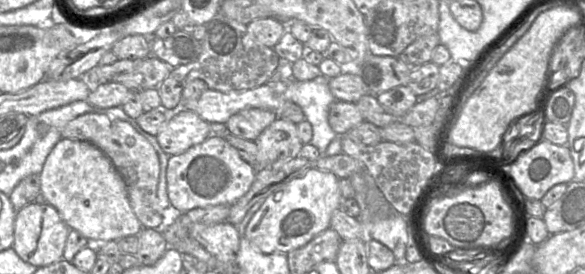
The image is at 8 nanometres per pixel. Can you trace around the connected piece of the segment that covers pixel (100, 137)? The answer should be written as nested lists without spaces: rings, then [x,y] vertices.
[[[89,112],[69,121],[62,130],[62,138],[88,141],[103,151],[122,176],[127,187],[130,206],[143,228],[164,227],[170,217],[158,204],[159,157],[151,143],[130,123],[106,114]]]

